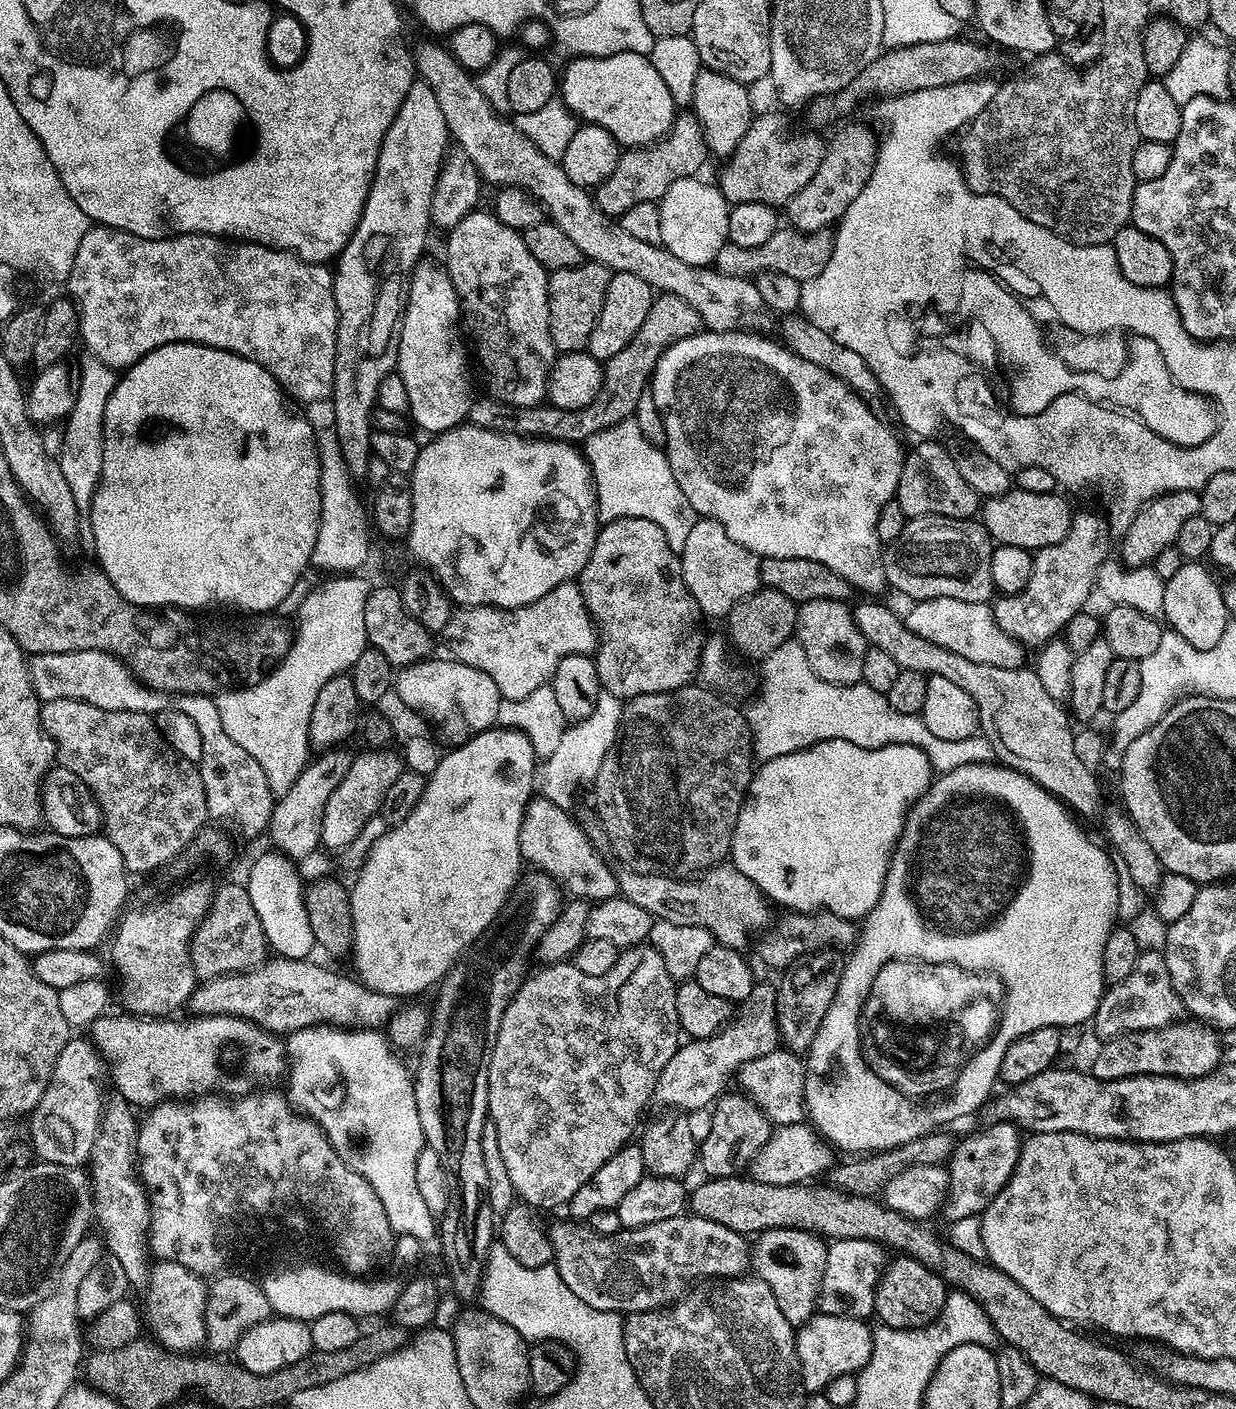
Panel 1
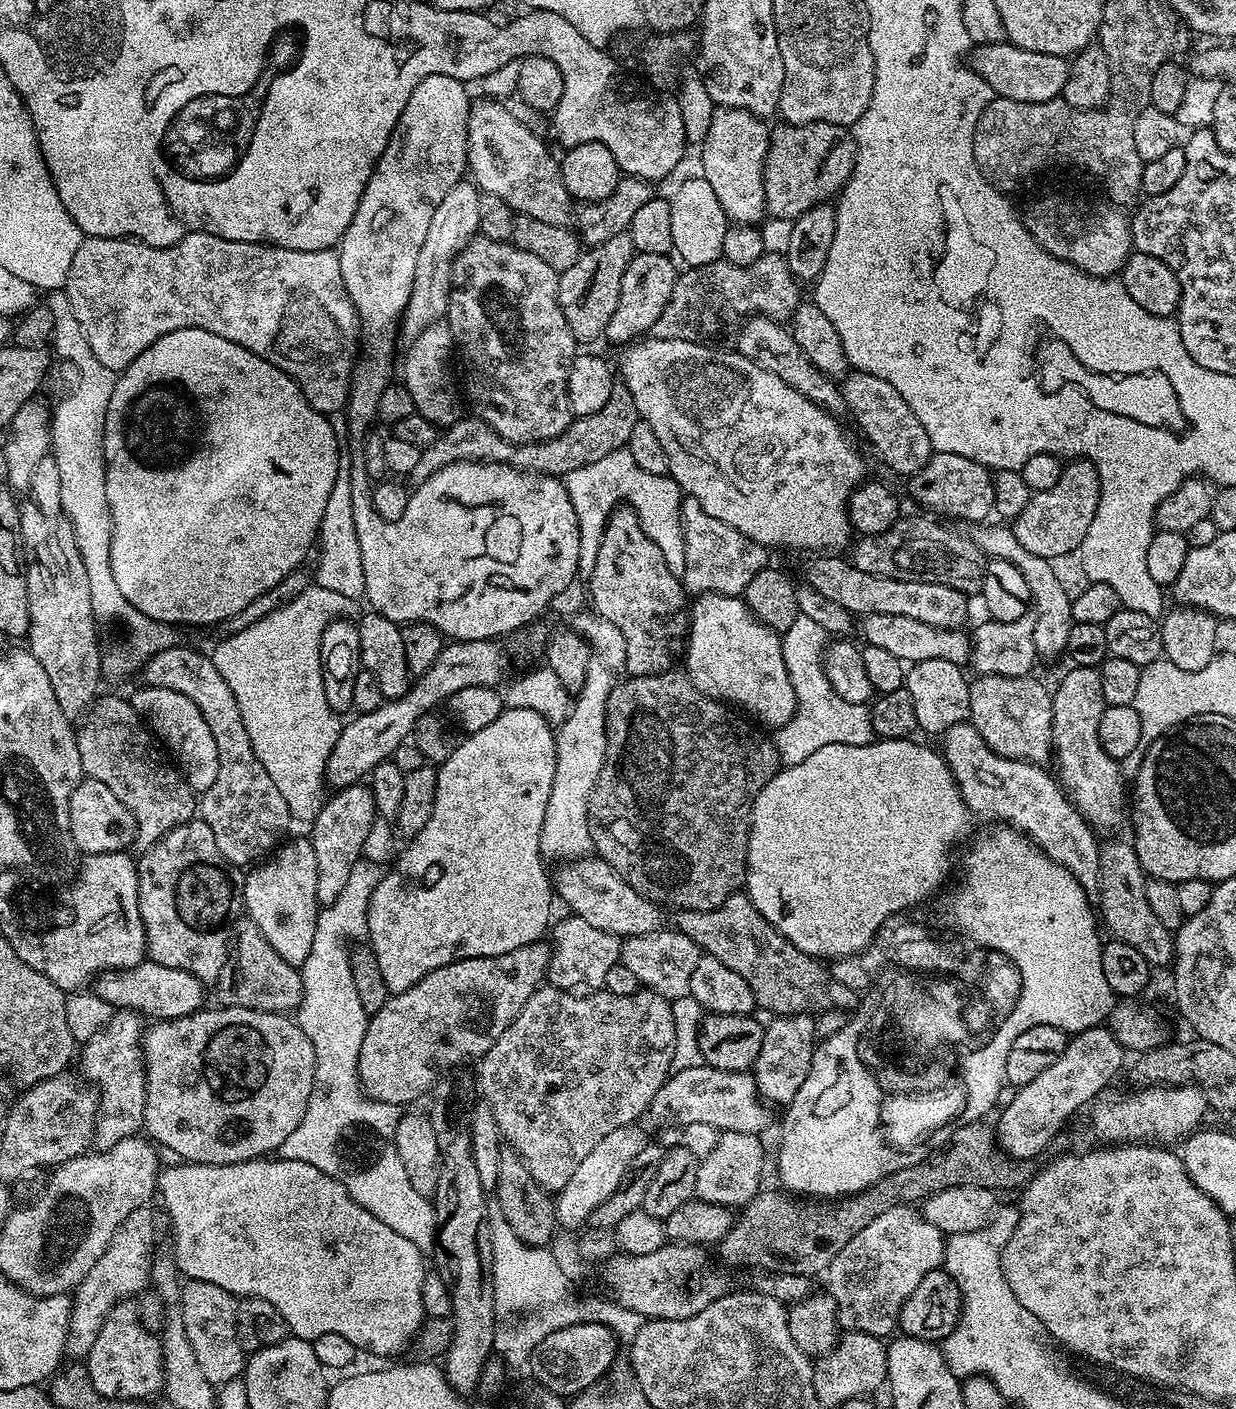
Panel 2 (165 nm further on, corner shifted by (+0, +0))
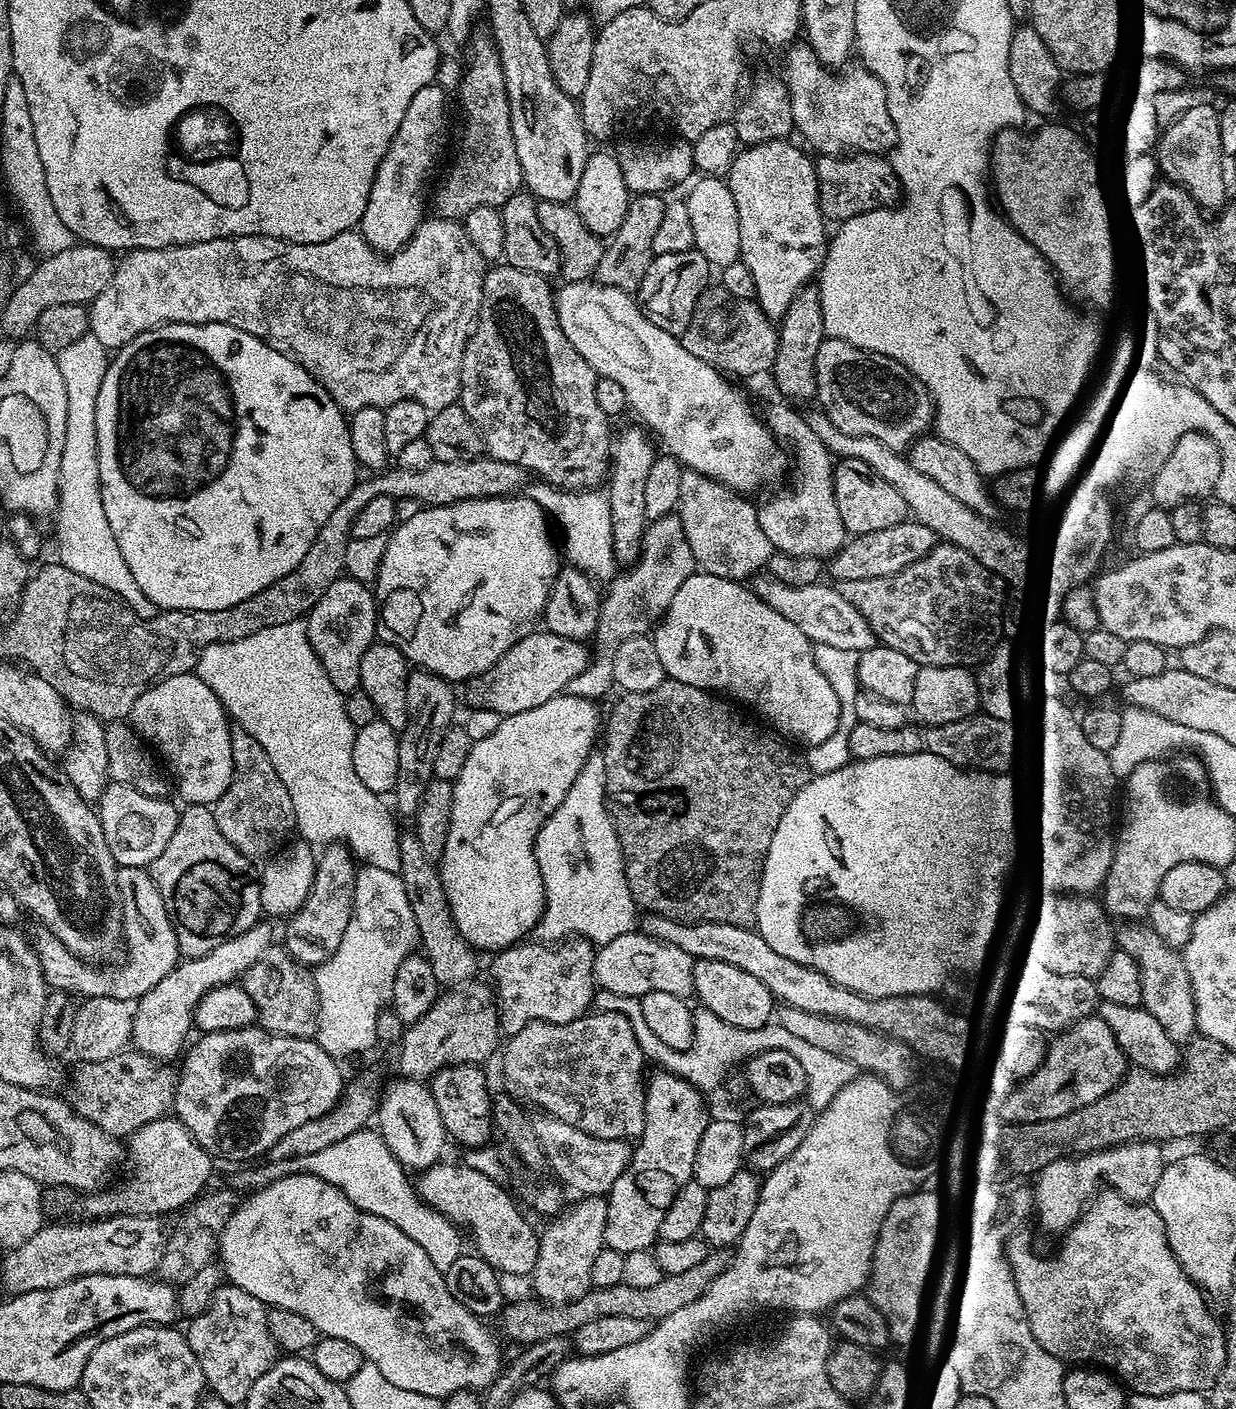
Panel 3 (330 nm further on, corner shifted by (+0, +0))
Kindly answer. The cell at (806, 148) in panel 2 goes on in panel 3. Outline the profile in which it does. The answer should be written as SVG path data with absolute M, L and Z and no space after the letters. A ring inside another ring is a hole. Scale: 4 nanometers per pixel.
M853 153L852 158L842 154L824 154L814 167L817 179L817 202L825 219L843 222L860 213L871 212L877 207L888 184L888 168L873 153Z

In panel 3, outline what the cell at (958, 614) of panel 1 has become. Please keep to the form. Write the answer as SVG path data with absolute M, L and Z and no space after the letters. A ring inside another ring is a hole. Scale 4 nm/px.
M767 574L753 575L751 580L750 587L756 597L766 606L770 606L770 610L778 610L778 614L782 614L782 618L787 618L793 626L798 626L805 641L812 643L813 640L824 648L833 648L836 652L849 654L858 653L866 647L865 622L858 610L854 610L854 606L850 606L850 602L842 598L839 587L831 583L824 584L825 582L787 584Z

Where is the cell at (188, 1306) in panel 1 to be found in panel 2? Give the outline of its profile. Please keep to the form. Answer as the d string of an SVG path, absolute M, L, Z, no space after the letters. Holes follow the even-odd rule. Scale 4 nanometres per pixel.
M193 1280L183 1285L178 1311L184 1319L186 1338L190 1338L190 1346L194 1346L194 1355L198 1357L198 1366L202 1366L202 1374L206 1374L208 1381L219 1386L237 1379L246 1363L240 1332L236 1329L237 1297L222 1290L222 1286Z

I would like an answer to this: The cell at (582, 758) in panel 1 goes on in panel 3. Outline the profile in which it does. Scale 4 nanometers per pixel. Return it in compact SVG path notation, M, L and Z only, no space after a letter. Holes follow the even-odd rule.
M599 759L588 760L581 768L578 768L578 771L572 779L572 784L569 786L569 790L565 793L559 806L552 809L552 813L545 818L544 825L537 830L534 849L536 866L540 875L540 883L543 885L543 911L539 914L539 923L536 924L534 932L540 935L537 937L539 937L541 941L560 942L565 938L583 938L593 945L599 946L610 942L614 938L618 938L624 932L633 931L634 924L632 924L632 918L635 912L638 912L638 908L630 894L628 883L624 880L624 856L621 855L620 849L616 843L614 821L611 815L606 811L606 801L604 798L604 766Z

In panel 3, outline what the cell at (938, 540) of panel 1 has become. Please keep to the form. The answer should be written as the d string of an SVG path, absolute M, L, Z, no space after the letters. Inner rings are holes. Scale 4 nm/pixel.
M901 522L894 526L886 526L886 530L870 530L857 532L851 538L845 539L844 544L837 548L826 560L826 572L833 576L836 582L857 580L858 578L878 578L889 576L892 572L912 563L931 549L934 535L926 526L915 522Z

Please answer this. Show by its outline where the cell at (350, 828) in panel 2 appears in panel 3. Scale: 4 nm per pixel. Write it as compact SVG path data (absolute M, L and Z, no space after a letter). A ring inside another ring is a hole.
M333 842L319 849L312 885L298 911L287 917L283 951L305 966L319 966L338 948L346 922L350 922L357 861L345 844Z

